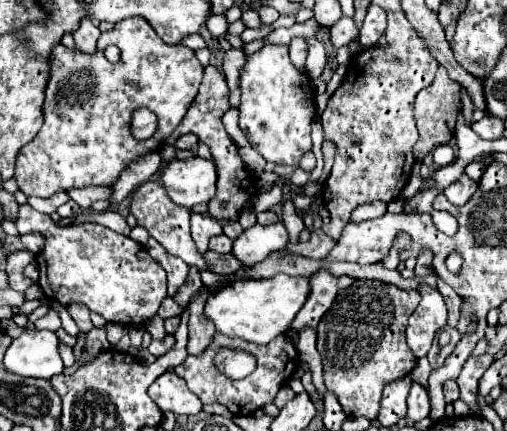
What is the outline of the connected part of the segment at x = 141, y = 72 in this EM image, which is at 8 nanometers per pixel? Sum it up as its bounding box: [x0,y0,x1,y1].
[16,17,204,197]

